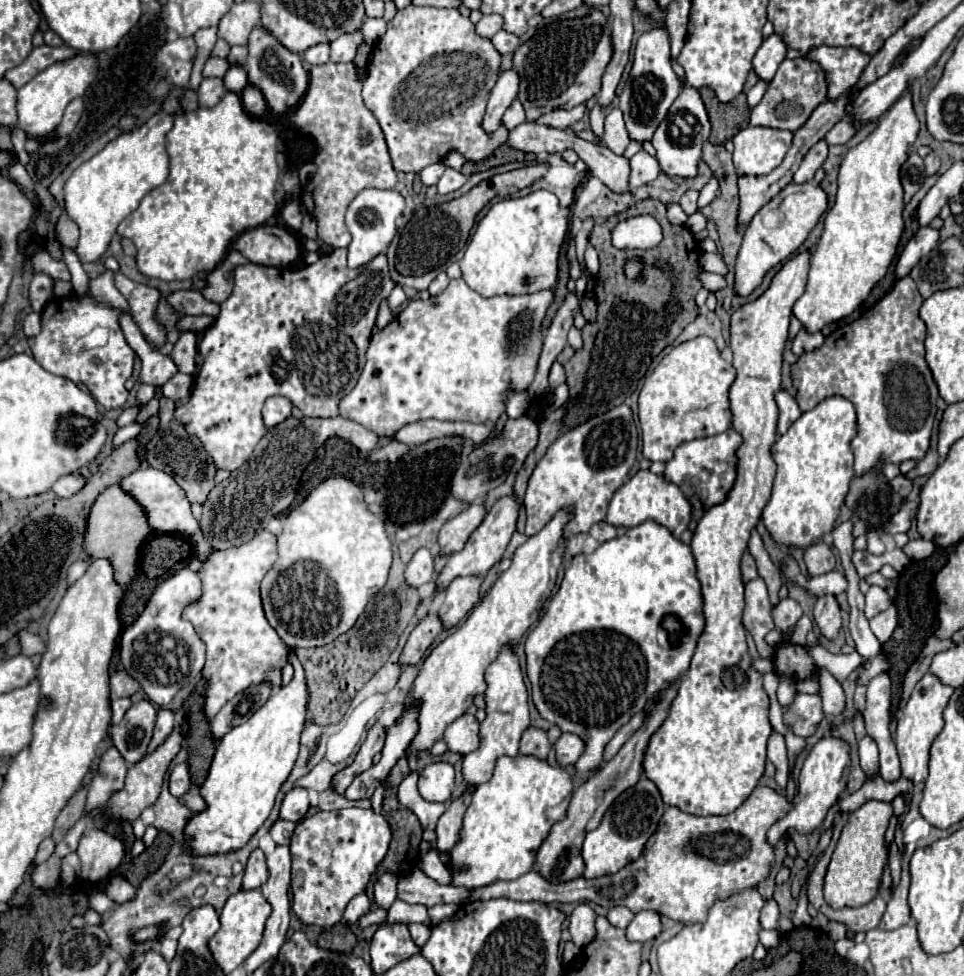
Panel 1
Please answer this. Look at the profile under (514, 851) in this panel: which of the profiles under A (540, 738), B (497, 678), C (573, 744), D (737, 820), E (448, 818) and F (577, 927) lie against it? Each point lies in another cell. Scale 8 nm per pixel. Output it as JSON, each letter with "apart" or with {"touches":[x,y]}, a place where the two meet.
{"A":{"touches":[532,755]},"B":{"touches":[494,768]},"C":{"touches":[563,766]},"D":{"touches":[492,882]},"E":{"touches":[462,822]},"F":"apart"}

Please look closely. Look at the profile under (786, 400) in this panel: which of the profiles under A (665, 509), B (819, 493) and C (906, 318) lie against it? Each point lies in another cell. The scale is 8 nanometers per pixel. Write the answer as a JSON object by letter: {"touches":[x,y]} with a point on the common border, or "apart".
{"A":"apart","B":{"touches":[791,425]},"C":{"touches":[798,404]}}

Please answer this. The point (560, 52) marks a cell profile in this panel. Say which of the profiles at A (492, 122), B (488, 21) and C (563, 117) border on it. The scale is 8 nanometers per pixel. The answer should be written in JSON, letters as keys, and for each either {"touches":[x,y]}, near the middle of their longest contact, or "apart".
{"A":{"touches":[519,81]},"B":"apart","C":{"touches":[561,107]}}

